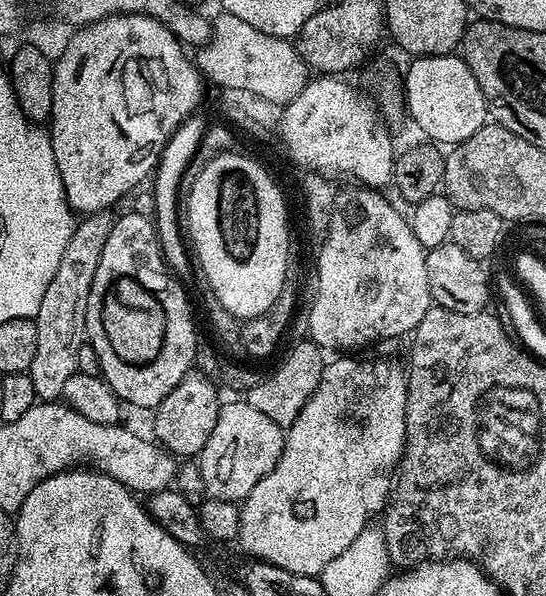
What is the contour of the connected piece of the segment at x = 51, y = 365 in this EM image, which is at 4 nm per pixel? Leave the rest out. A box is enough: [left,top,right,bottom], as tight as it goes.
[28,210,115,401]

